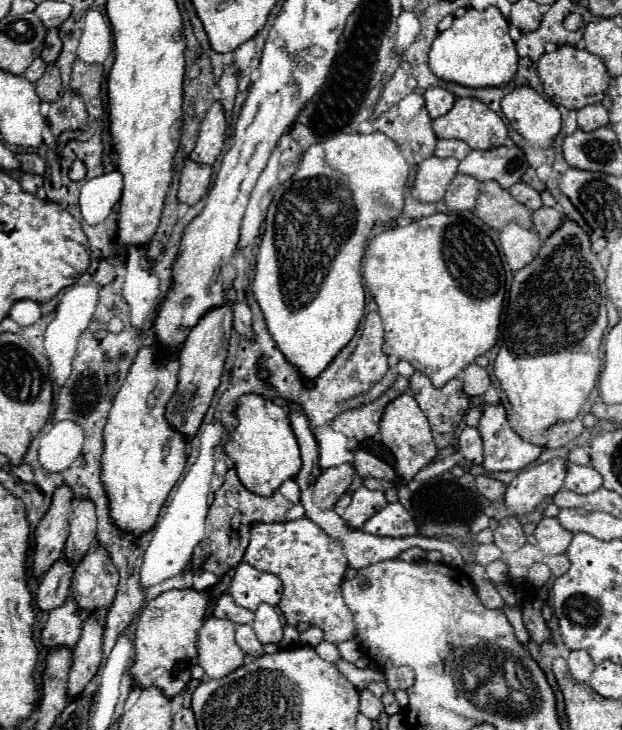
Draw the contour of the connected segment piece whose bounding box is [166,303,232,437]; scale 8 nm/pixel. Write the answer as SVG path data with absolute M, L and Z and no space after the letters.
M224 303L220 307L210 309L190 331L186 337L182 351L180 351L180 375L178 375L178 389L172 395L166 407L166 419L172 427L182 431L188 437L194 437L202 417L220 385L224 359L228 353L228 339L232 333L232 303Z

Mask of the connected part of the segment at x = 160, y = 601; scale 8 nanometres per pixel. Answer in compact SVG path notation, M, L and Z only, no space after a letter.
M172 589L164 591L156 599L152 599L140 613L134 645L136 659L132 665L132 679L140 687L156 685L174 699L190 681L190 669L198 663L196 653L196 635L204 623L208 607L208 591L196 589Z

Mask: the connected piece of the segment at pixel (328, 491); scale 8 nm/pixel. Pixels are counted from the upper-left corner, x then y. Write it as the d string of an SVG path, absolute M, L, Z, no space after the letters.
M344 463L320 473L314 483L314 501L320 509L334 509L336 501L348 491L354 477L352 465Z

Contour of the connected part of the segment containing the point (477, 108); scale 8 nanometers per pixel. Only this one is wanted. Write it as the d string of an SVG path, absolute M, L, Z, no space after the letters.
M456 99L454 107L432 121L436 137L466 141L472 149L492 149L504 145L508 129L500 115L496 115L480 99Z

